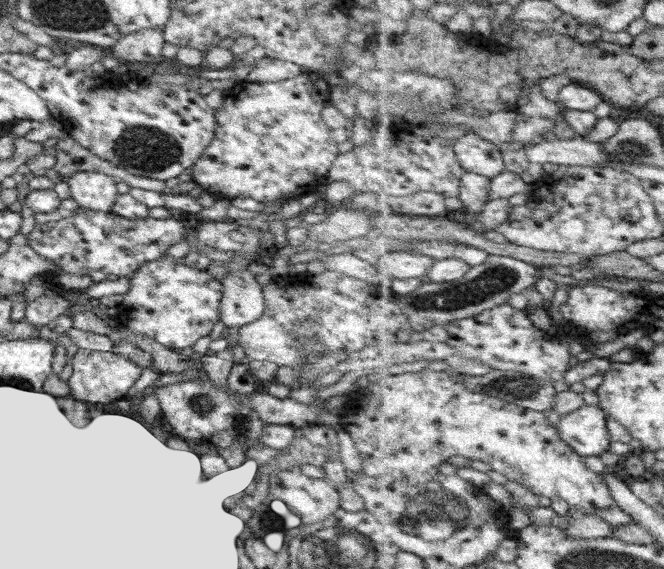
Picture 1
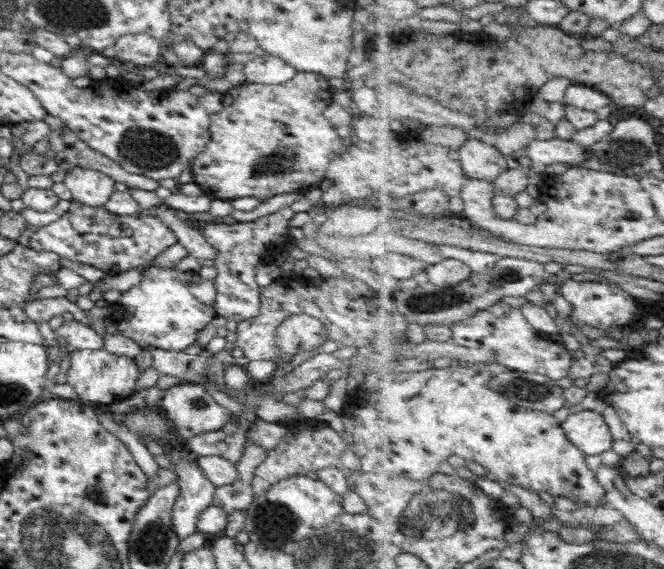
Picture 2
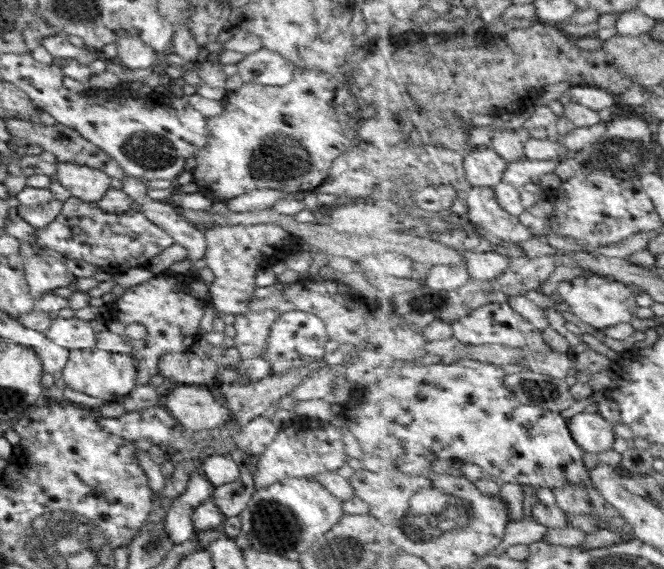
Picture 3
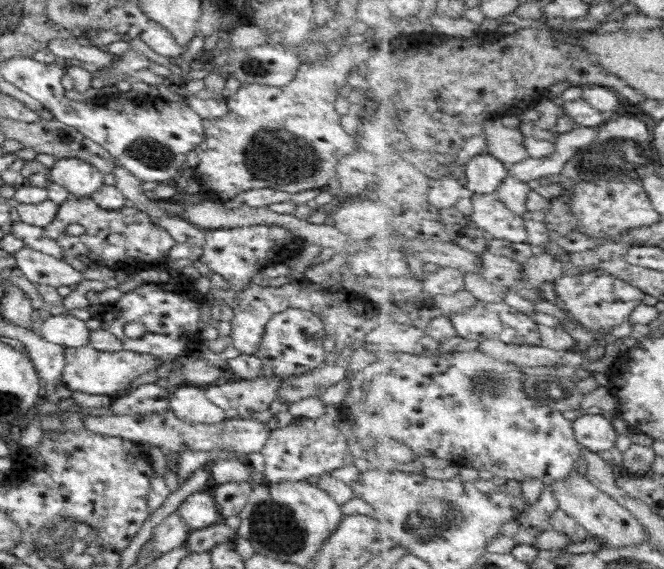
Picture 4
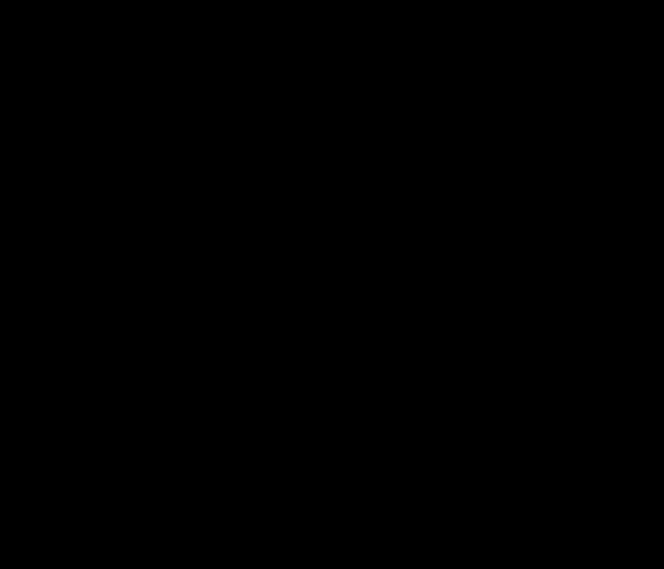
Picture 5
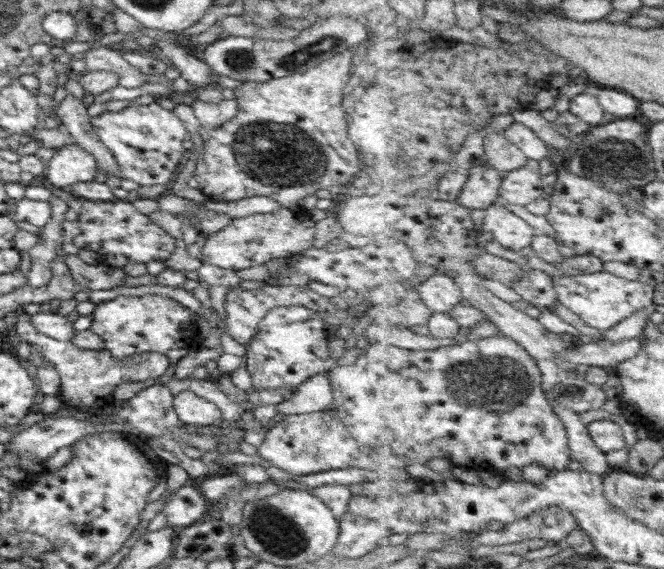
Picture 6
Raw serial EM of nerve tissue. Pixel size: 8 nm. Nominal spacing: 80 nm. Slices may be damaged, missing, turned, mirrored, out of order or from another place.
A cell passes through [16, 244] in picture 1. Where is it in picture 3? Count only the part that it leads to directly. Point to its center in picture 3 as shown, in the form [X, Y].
[12, 296]

